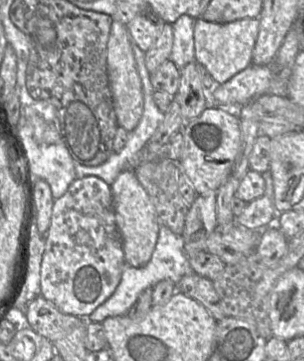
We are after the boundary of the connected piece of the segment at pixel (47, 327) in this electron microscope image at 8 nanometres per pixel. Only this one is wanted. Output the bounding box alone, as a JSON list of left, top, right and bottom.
[25,295,87,342]

